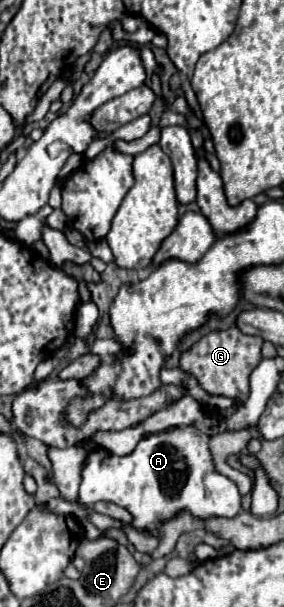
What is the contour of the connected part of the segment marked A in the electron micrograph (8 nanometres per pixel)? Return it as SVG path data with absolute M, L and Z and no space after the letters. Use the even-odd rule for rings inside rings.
M175 427L141 439L135 451L125 457L97 449L85 461L77 503L111 501L121 505L135 517L131 525L139 531L151 525L159 527L181 511L191 511L201 519L233 517L241 511L239 489L229 477L215 473L207 441L209 437L197 427Z

